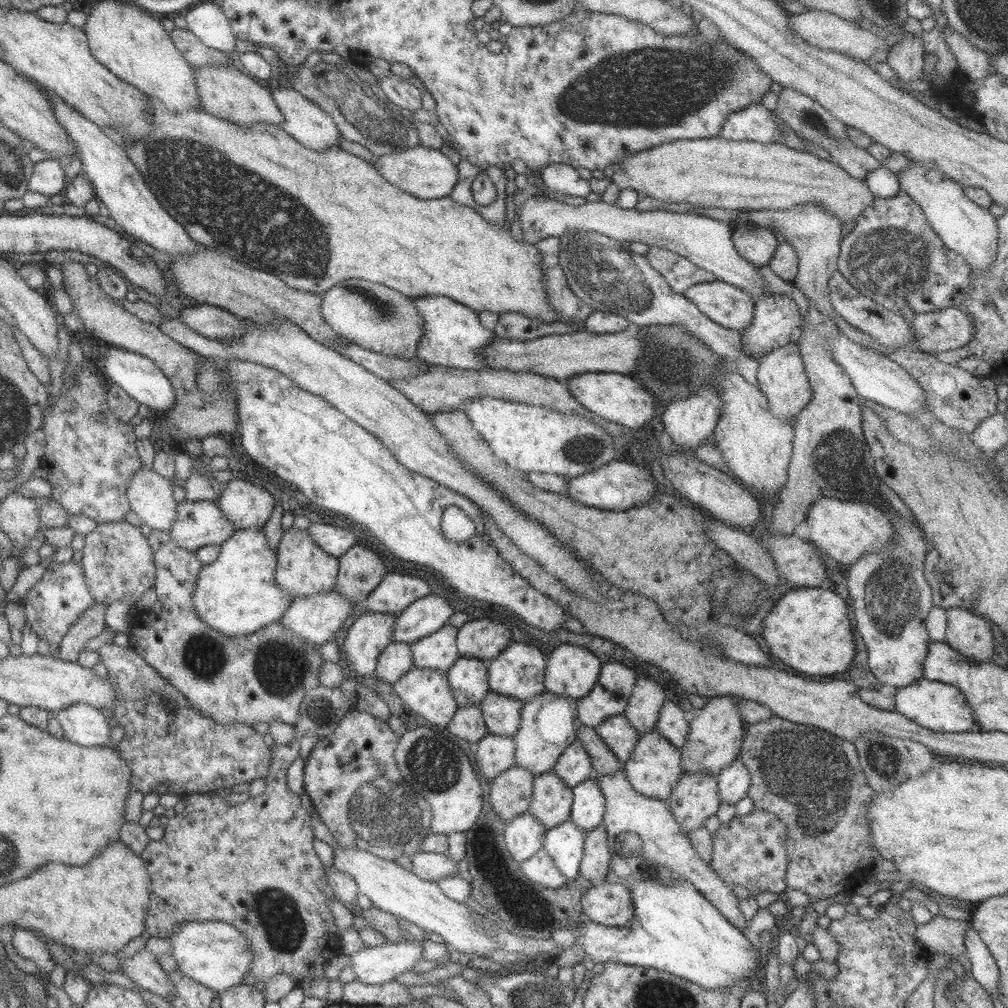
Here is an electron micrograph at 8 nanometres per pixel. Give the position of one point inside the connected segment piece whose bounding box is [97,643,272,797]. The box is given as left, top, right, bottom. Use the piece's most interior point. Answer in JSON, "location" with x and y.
{"location":[171,747]}

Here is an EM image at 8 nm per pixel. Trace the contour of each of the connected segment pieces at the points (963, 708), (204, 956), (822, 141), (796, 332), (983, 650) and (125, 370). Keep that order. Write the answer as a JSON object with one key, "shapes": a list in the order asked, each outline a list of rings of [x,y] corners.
{"shapes":[[[[920,678],[912,685],[897,688],[896,711],[924,728],[934,732],[966,732],[981,730],[968,700],[959,688],[950,684]]],[[[221,921],[186,922],[177,932],[169,937],[171,954],[178,968],[201,985],[211,988],[216,993],[242,983],[245,975],[250,973],[253,960],[246,938],[232,924]]],[[[783,87],[778,94],[777,106],[773,111],[778,119],[784,121],[796,135],[800,135],[806,142],[820,145],[827,150],[838,166],[842,167],[850,176],[865,180],[866,175],[878,168],[880,162],[876,160],[866,149],[856,146],[846,134],[847,125],[832,116],[820,103],[810,96],[806,96],[798,90]]],[[[775,294],[775,296],[764,296],[755,301],[754,320],[750,328],[744,330],[742,336],[742,352],[746,356],[761,359],[768,352],[784,346],[788,343],[798,342],[803,334],[802,318],[800,318],[800,308],[785,294]]],[[[947,609],[945,642],[972,661],[993,662],[994,634],[990,620],[966,609]]],[[[108,345],[100,350],[100,356],[95,356],[95,360],[97,360],[101,373],[109,383],[116,383],[121,386],[140,405],[144,404],[159,412],[169,412],[175,407],[177,391],[174,385],[168,376],[162,372],[162,369],[158,368],[156,363],[148,357],[115,345]]]]}

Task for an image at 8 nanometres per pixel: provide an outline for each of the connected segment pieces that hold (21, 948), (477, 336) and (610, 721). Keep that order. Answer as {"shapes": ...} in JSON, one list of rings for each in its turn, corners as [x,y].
{"shapes":[[[[22,928],[14,929],[12,943],[18,956],[34,961],[40,972],[50,976],[54,965],[58,964],[52,959],[48,948],[34,935],[34,932]]],[[[448,296],[412,297],[412,303],[424,319],[424,336],[416,348],[416,357],[419,360],[450,368],[464,368],[464,370],[486,369],[480,350],[492,344],[494,338],[498,336],[494,331],[482,326],[477,311]]],[[[624,714],[608,717],[596,729],[614,756],[622,763],[630,758],[641,737],[640,732],[628,722]]]]}

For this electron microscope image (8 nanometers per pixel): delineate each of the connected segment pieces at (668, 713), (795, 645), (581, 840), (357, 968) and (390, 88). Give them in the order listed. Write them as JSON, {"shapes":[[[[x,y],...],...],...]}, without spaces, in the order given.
{"shapes":[[[[666,700],[662,705],[656,729],[670,744],[674,744],[676,748],[681,748],[686,744],[688,733],[690,732],[690,724],[684,718],[684,710],[680,708],[674,701]]],[[[798,587],[786,590],[763,619],[759,632],[781,666],[791,666],[807,675],[832,676],[847,672],[856,655],[846,602],[833,588]]],[[[571,818],[546,831],[546,838],[543,846],[548,850],[548,854],[552,856],[554,864],[556,864],[558,870],[560,870],[562,876],[567,878],[568,882],[574,881],[575,878],[579,876],[581,862],[584,856],[586,837],[587,832],[582,830],[582,828],[578,828]]],[[[407,941],[366,947],[350,955],[349,966],[354,970],[356,980],[364,984],[381,985],[412,970],[414,965],[424,960],[421,944]]],[[[391,73],[379,79],[378,82],[388,100],[391,100],[400,108],[412,111],[422,108],[422,90],[412,85],[409,79]]]]}

